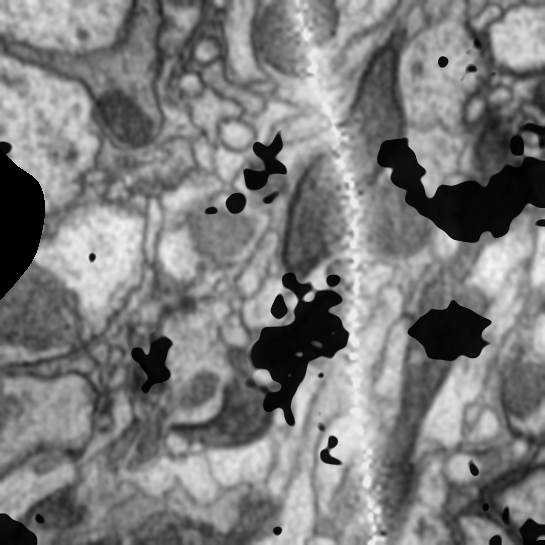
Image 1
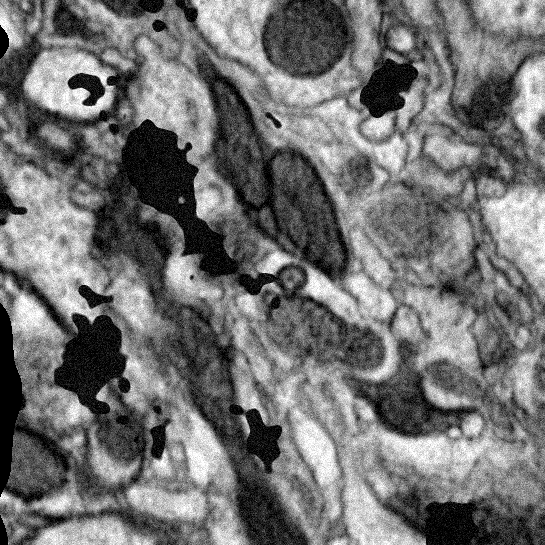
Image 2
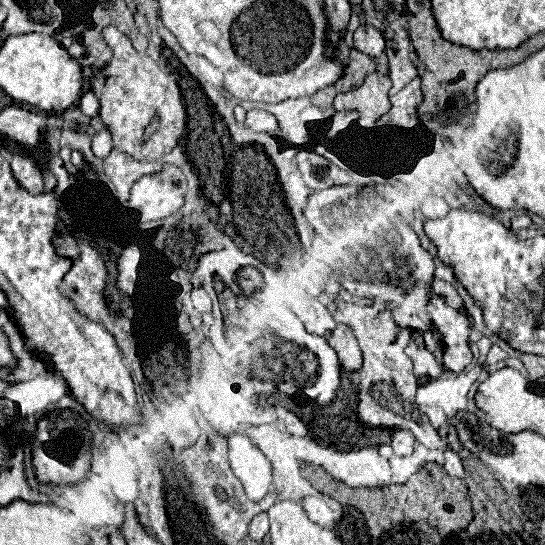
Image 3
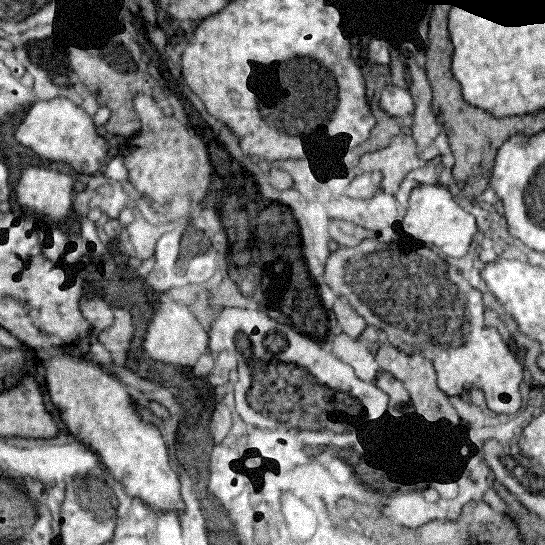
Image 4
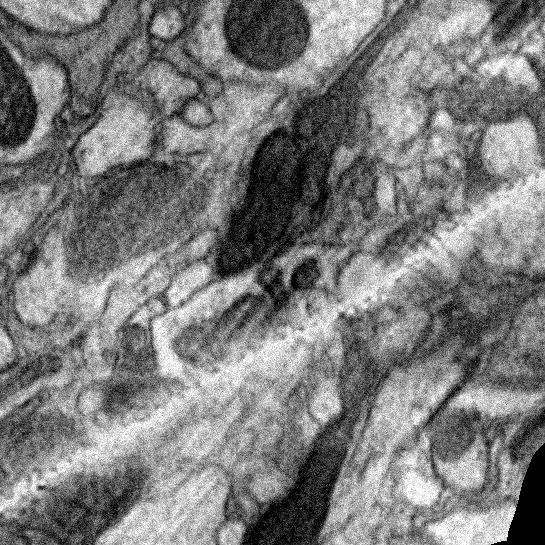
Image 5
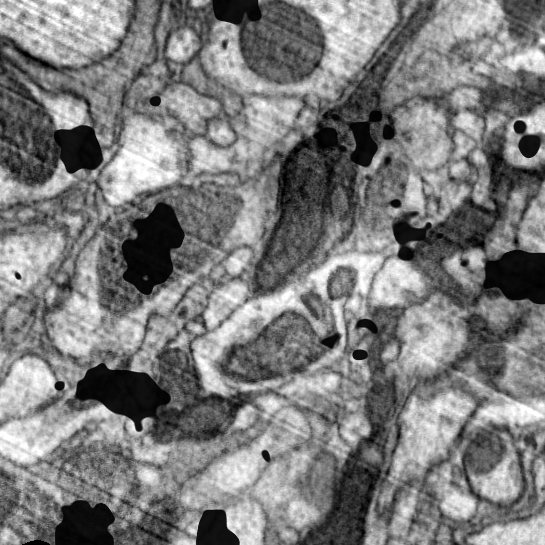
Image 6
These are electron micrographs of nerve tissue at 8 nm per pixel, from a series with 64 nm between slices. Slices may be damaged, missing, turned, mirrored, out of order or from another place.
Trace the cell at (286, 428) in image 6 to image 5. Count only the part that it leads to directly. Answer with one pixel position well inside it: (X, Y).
(198, 441)

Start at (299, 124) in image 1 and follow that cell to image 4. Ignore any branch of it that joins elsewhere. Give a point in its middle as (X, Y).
(279, 180)

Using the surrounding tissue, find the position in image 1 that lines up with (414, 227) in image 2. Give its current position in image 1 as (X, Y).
(213, 238)

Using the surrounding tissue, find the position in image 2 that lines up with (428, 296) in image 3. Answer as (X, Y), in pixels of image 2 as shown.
(490, 274)

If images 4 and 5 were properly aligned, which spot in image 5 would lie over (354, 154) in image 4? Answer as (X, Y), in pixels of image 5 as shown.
(205, 81)

